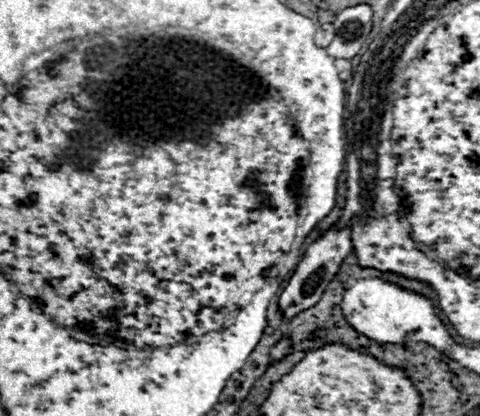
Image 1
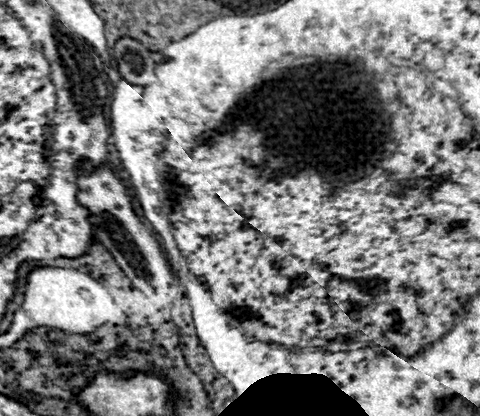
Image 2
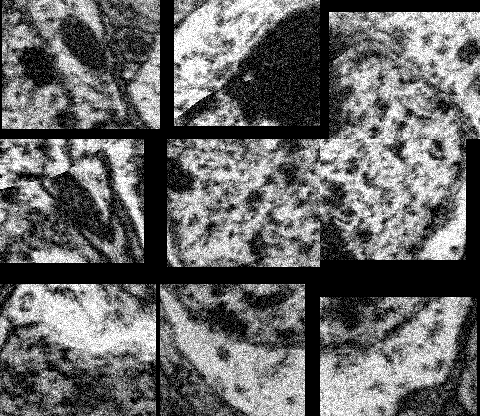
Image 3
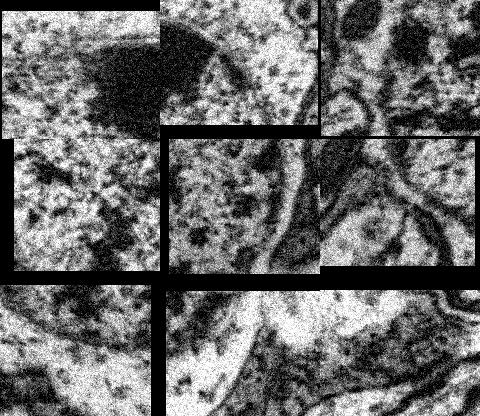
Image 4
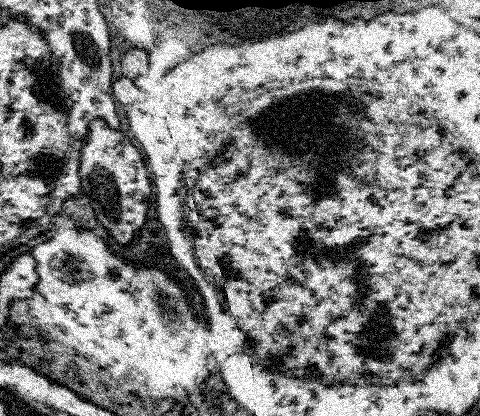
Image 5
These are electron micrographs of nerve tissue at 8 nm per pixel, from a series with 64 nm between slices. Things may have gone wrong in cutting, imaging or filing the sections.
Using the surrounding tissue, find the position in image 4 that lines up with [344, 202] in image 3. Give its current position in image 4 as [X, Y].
[95, 213]

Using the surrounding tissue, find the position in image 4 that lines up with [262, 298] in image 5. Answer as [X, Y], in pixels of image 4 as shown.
[207, 233]

